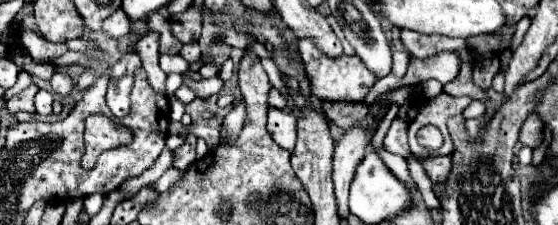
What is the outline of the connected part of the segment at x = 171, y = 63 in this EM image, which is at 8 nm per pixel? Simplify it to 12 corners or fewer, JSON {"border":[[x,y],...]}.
{"border":[[160,56],[160,68],[168,72],[186,72],[188,62],[178,56]]}

